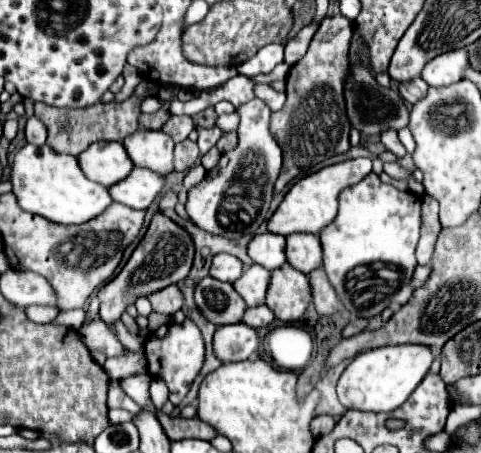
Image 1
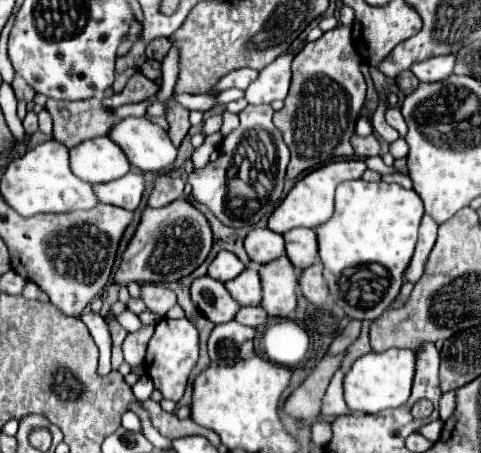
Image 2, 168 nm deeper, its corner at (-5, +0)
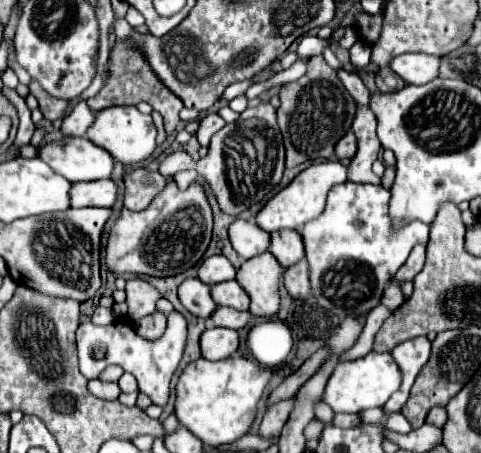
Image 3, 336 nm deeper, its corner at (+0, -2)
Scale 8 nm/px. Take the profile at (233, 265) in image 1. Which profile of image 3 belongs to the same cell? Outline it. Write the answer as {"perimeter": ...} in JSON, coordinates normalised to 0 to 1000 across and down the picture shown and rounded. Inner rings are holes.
{"perimeter":[[[437,565],[420,578],[416,596],[412,596],[412,614],[432,627],[457,627],[470,618],[486,618],[491,614],[491,592],[482,587],[482,578],[470,565]]]}

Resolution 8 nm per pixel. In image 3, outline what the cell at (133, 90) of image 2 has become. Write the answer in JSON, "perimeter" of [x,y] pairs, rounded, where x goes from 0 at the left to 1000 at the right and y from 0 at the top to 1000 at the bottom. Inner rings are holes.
{"perimeter":[[[241,93],[241,102],[229,115],[229,132],[225,132],[225,177],[220,177],[216,194],[195,216],[183,216],[179,225],[183,225],[187,243],[208,247],[229,234],[258,234],[258,230],[283,234],[295,221],[308,225],[320,243],[328,243],[337,252],[345,296],[366,291],[366,283],[374,274],[370,247],[383,238],[383,230],[362,208],[353,208],[353,199],[345,199],[337,190],[337,181],[328,181],[328,172],[320,172],[320,163],[312,163],[312,146],[304,146],[304,132],[283,110],[274,110],[270,102],[254,102],[254,93]]]}

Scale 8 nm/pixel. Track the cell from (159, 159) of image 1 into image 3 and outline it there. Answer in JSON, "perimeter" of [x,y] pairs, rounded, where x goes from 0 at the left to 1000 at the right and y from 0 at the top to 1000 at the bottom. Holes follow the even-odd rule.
{"perimeter":[[[237,234],[229,243],[204,247],[204,260],[195,278],[183,287],[183,305],[220,327],[245,358],[254,362],[287,362],[308,353],[324,331],[324,283],[316,269],[316,256],[291,252],[283,234]]]}

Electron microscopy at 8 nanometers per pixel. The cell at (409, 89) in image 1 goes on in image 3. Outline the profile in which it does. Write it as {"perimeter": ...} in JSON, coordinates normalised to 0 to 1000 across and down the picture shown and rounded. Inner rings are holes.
{"perimeter":[[[794,150],[782,163],[782,190],[790,194],[790,203],[811,208],[819,199],[836,199],[844,190],[844,181],[836,172],[827,172],[827,163],[819,163],[815,150]]]}

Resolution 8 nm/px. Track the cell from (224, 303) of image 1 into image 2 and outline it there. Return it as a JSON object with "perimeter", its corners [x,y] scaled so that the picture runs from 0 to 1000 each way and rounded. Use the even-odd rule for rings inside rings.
{"perimeter":[[[435,609],[401,618],[397,662],[443,715],[484,706],[497,684],[497,671],[472,649],[472,636]]]}

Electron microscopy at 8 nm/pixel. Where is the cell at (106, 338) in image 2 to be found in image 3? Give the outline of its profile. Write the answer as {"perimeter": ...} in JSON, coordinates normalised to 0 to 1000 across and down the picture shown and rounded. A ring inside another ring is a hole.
{"perimeter":[[[374,689],[349,693],[349,724],[337,746],[328,751],[304,751],[279,737],[279,724],[262,702],[245,702],[245,711],[233,711],[225,720],[200,720],[187,706],[170,711],[158,728],[158,755],[162,755],[162,790],[166,790],[166,821],[179,834],[204,834],[216,812],[229,804],[254,808],[262,821],[279,826],[287,839],[291,865],[308,870],[320,892],[345,896],[353,879],[353,839],[378,795],[383,764],[387,764],[387,737],[391,715],[387,702]]]}

